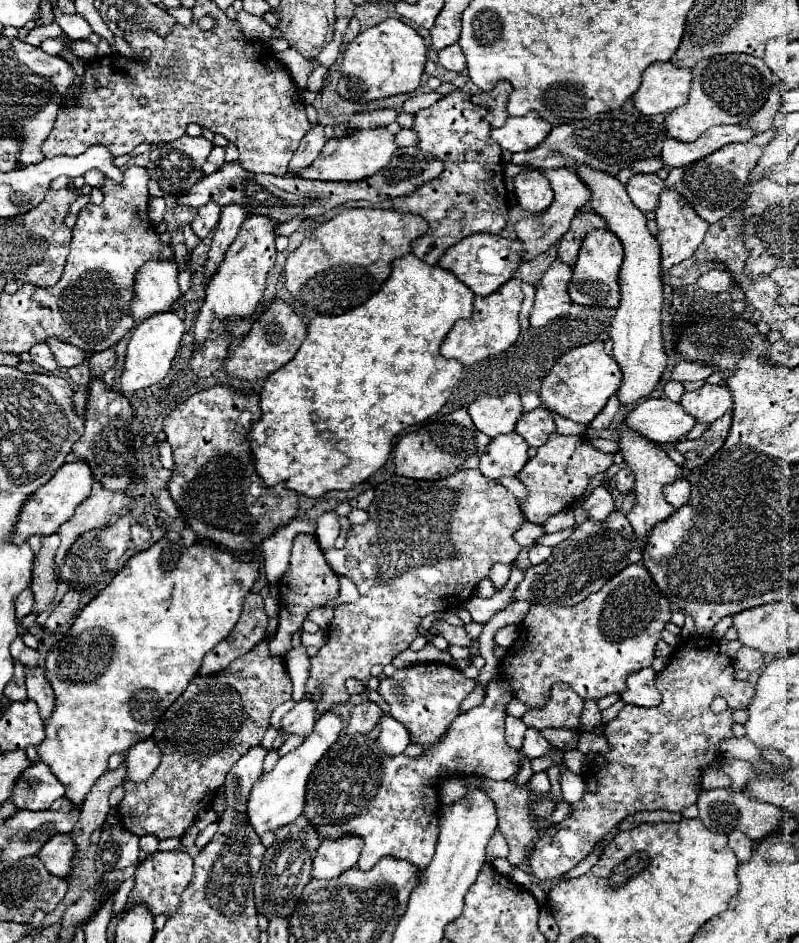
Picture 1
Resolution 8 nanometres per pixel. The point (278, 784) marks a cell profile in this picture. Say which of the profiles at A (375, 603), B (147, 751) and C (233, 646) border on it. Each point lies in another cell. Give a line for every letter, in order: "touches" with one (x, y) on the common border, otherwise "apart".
A: touches (323, 713)
B: apart
C: apart

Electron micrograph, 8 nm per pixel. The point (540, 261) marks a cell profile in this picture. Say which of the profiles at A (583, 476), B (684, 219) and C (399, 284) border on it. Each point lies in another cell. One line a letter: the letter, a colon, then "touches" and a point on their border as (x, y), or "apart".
A: apart
B: apart
C: apart

